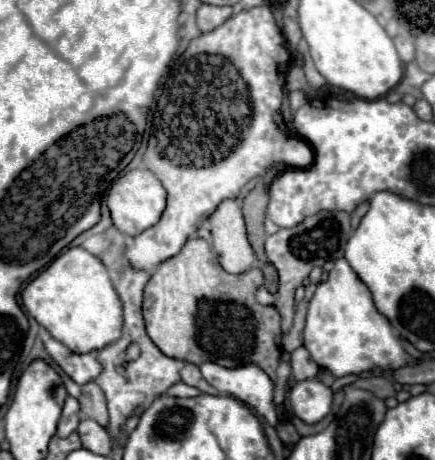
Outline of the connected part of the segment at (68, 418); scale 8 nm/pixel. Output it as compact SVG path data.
M68 396L66 404L64 404L64 410L62 410L62 418L60 418L56 436L60 436L60 438L70 436L78 428L78 422L80 422L80 418L78 418L78 400Z

